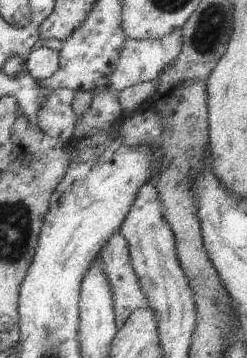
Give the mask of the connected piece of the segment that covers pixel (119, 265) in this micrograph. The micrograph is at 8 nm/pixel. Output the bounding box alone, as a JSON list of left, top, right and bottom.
[98,232,150,329]

